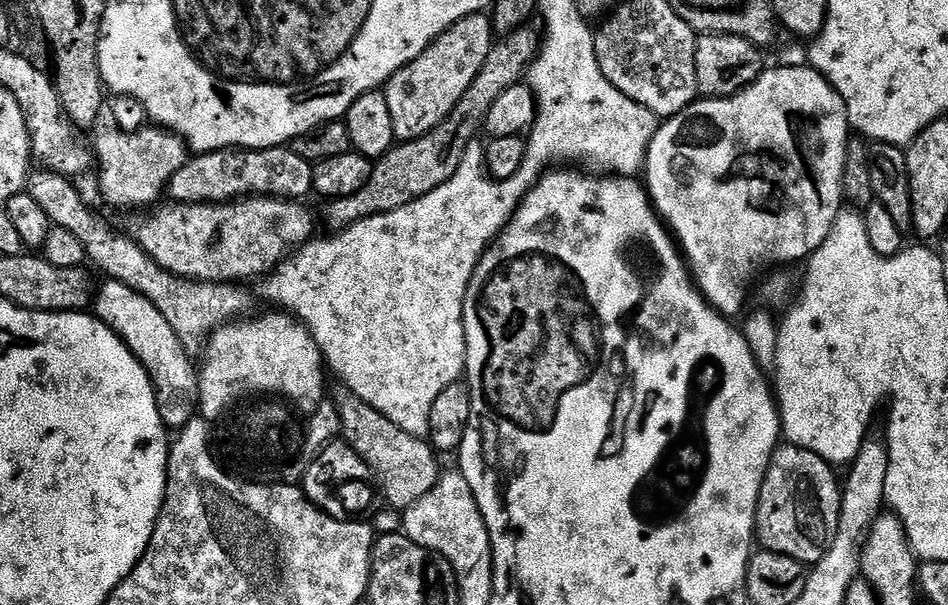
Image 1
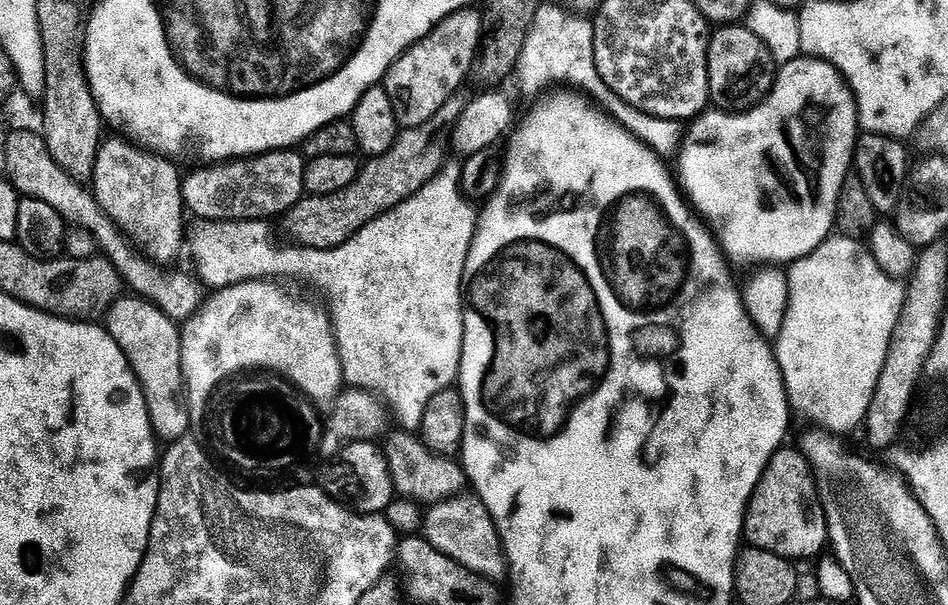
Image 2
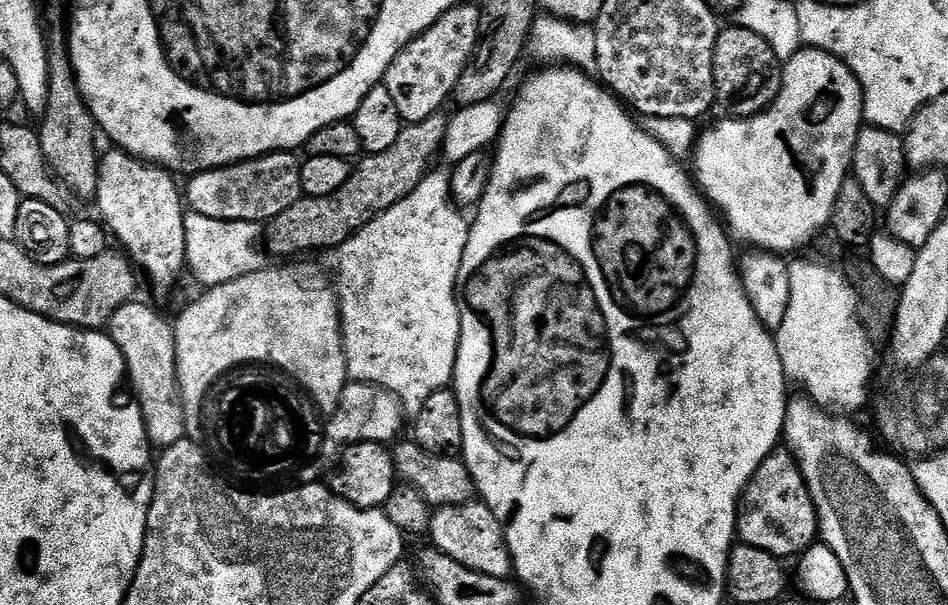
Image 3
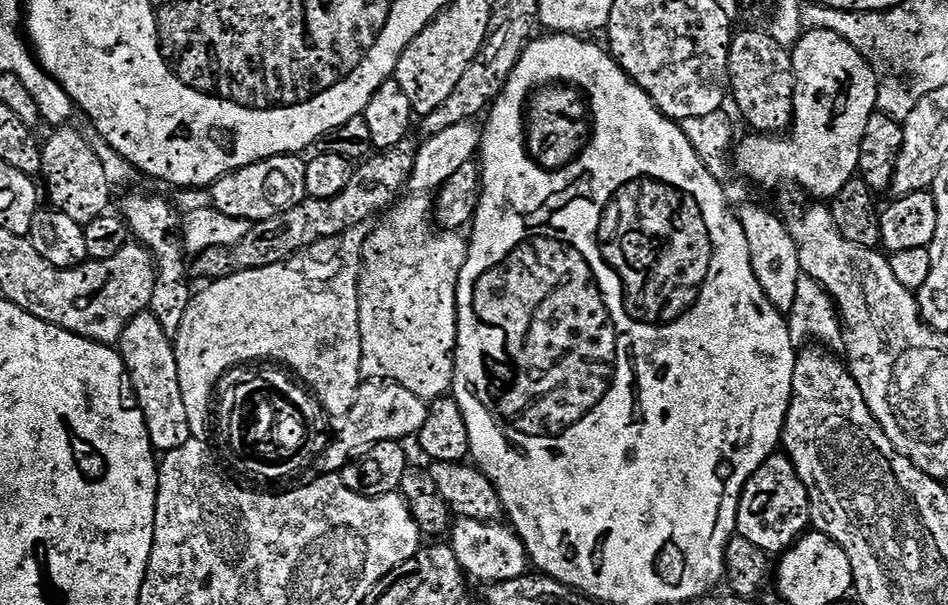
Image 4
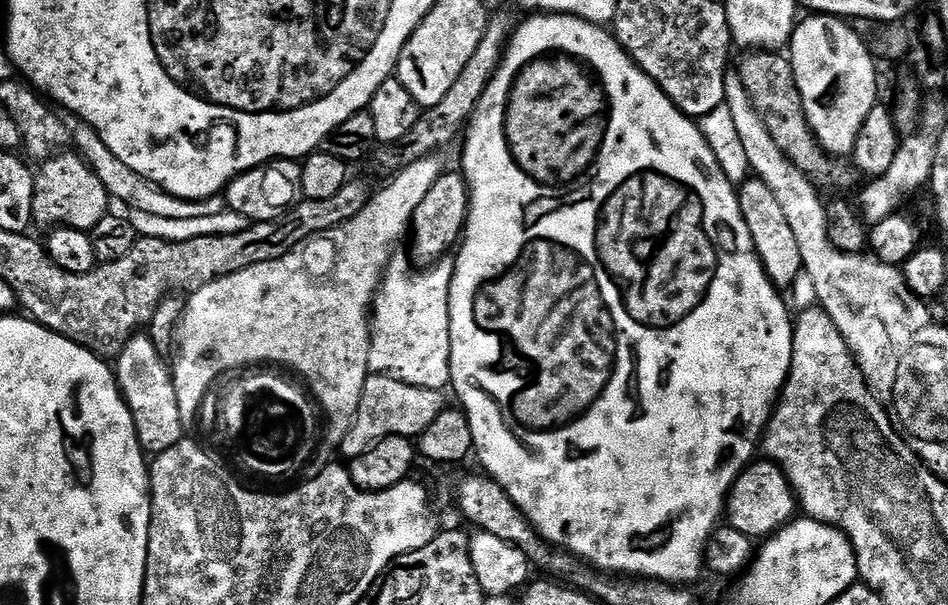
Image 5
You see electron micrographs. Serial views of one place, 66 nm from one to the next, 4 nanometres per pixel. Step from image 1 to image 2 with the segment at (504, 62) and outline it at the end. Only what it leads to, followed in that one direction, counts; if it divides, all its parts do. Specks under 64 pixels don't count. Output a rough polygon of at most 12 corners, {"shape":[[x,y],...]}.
{"shape":[[451,96],[338,194],[283,217],[301,248],[330,250],[444,170],[465,110]]}

